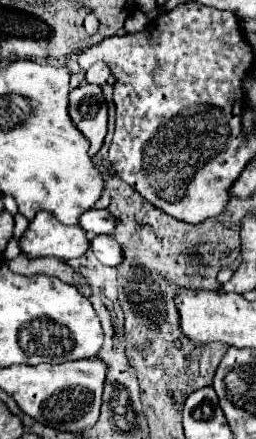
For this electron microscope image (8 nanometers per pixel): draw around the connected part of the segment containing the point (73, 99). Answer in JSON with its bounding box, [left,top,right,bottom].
[68,83,108,157]

